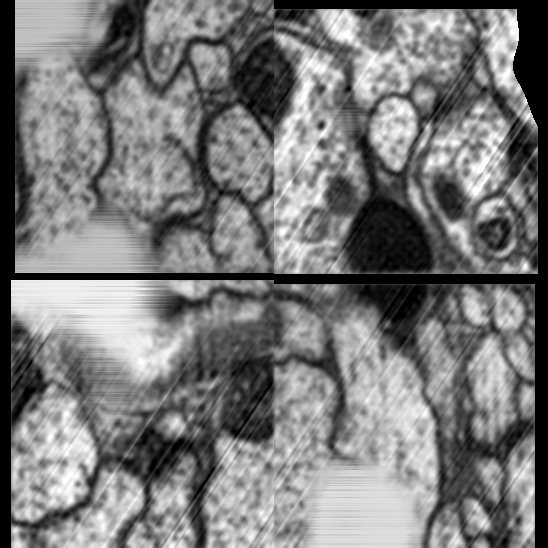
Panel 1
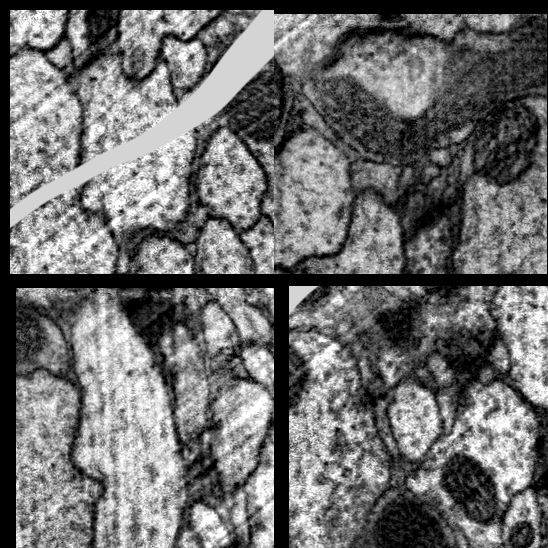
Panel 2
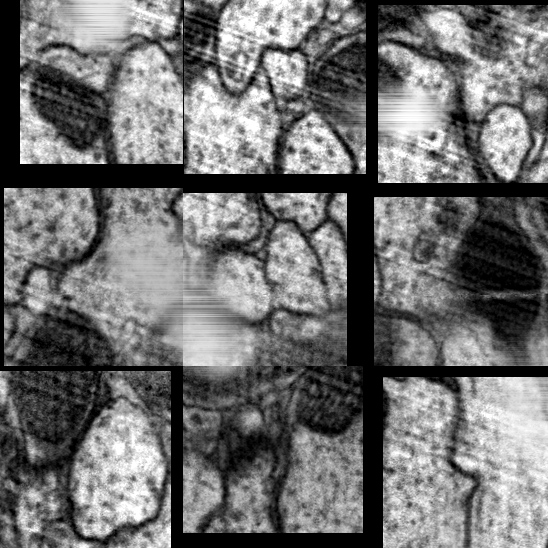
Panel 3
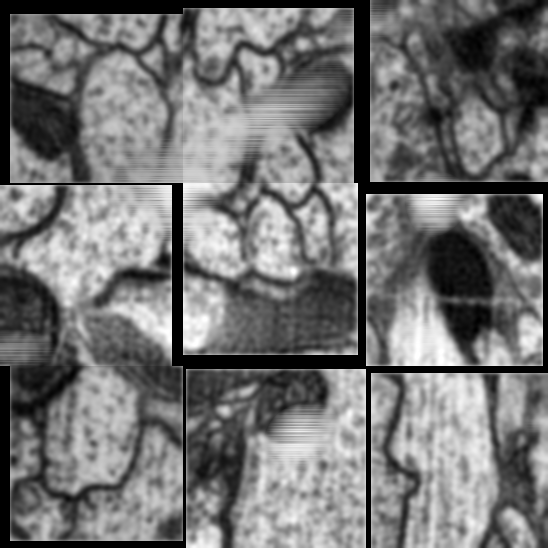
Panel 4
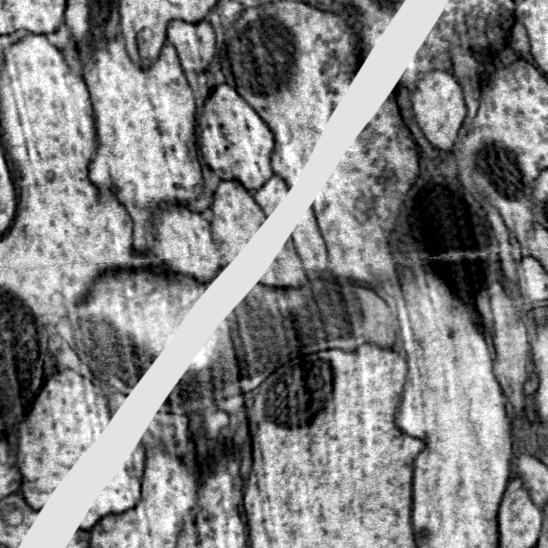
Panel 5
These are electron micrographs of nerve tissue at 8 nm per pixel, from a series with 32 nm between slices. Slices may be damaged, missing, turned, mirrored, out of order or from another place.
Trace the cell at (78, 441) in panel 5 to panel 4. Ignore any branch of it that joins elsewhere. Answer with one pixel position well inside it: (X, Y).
(93, 423)

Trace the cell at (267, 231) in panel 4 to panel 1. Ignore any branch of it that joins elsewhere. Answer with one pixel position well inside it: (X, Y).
(237, 239)

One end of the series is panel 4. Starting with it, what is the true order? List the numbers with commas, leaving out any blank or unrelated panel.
4, 2, 5, 3, 1

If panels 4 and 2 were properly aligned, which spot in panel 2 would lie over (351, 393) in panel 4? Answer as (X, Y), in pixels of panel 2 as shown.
(33, 404)

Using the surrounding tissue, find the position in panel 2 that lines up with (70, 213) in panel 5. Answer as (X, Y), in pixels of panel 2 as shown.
(58, 238)

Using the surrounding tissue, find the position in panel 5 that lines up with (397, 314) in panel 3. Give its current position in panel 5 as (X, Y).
(350, 282)

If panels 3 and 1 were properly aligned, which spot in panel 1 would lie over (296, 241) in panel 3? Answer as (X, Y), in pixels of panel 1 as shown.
(241, 214)

